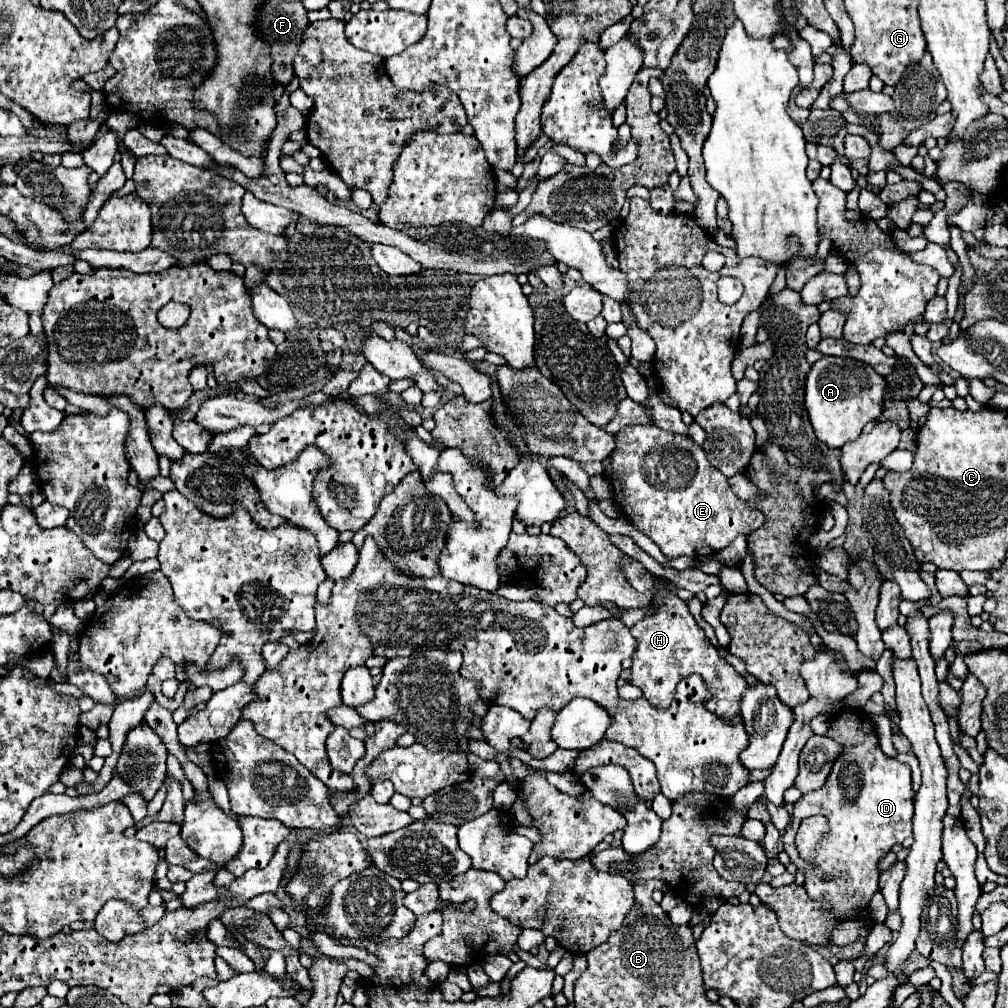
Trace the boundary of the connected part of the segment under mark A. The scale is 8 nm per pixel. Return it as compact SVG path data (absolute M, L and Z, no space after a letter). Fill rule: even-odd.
M823 356L807 372L805 384L805 408L815 436L829 448L841 448L843 444L857 440L867 422L877 420L883 412L887 382L869 364L853 358Z

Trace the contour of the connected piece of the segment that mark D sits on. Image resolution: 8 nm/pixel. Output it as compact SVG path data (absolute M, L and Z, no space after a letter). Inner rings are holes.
M845 708L841 714L837 714L831 720L829 732L827 736L833 736L833 740L839 740L839 744L843 744L843 752L841 756L837 756L831 774L827 778L827 782L815 790L805 794L793 810L791 816L791 824L787 826L785 834L783 834L783 846L785 852L789 854L791 862L803 870L807 874L805 880L805 888L807 894L813 900L825 900L825 906L829 910L833 910L835 916L839 916L839 920L849 920L851 916L855 916L855 912L863 910L871 896L879 890L879 870L877 870L877 862L891 850L893 844L901 844L907 836L911 836L911 818L913 818L913 792L911 792L911 768L895 758L887 758L881 748L879 748L879 740L877 740L877 732L873 728L873 722L869 718L867 712L863 710L855 710L855 708ZM809 816L825 816L827 818L827 840L823 840L817 846L817 854L813 860L805 860L799 856L797 848L795 848L795 836L797 830L801 826L801 820L809 818ZM819 870L825 876L837 876L841 874L837 880L825 880L819 876Z

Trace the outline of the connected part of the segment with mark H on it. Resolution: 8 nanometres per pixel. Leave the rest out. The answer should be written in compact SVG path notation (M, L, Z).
M621 560L619 568L623 570L627 582L637 592L651 592L653 598L657 598L659 594L663 596L663 604L653 614L645 616L631 628L631 636L637 640L637 650L633 654L633 666L631 666L631 674L633 674L631 684L641 688L643 696L655 708L667 708L673 700L677 682L691 674L699 674L703 676L707 688L713 692L713 698L707 700L707 708L725 720L735 718L735 714L739 714L741 694L747 688L745 678L737 674L735 668L717 654L717 648L709 642L705 632L695 624L687 604L681 598L677 598L673 592L655 590L657 578L649 570L645 570L639 560Z

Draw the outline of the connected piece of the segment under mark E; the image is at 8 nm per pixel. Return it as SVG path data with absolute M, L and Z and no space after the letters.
M649 424L619 430L615 434L615 442L615 452L603 462L605 476L611 478L615 490L615 500L623 508L627 520L635 524L643 534L647 534L667 558L689 556L693 560L699 560L717 554L719 550L729 546L739 534L749 536L765 524L763 512L749 510L745 502L733 494L729 478L709 464L703 448L695 444L689 436L679 436Z

